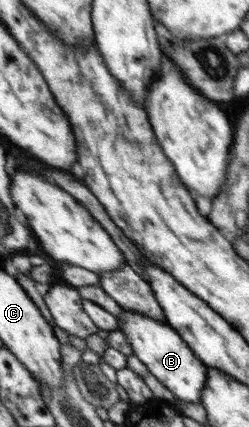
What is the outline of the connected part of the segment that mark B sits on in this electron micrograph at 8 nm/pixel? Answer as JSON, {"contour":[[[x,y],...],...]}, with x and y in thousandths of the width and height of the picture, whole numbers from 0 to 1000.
{"contour":[[[518,728],[470,742],[474,770],[518,796],[534,831],[550,834],[590,864],[691,920],[695,930],[767,944],[807,941],[839,890],[839,862],[787,834],[759,806],[671,754],[606,747],[570,731]]]}

